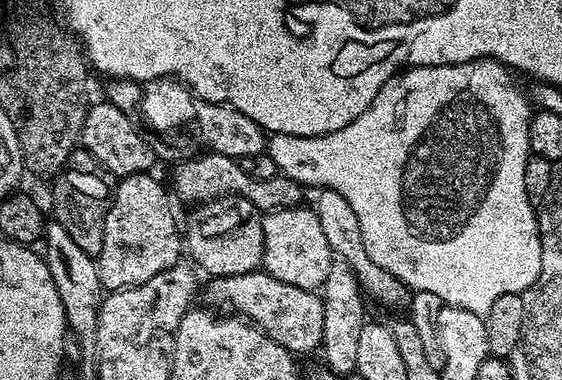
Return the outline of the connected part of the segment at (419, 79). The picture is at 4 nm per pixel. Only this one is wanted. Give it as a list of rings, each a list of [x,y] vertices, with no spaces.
[[[491,58],[446,66],[422,66],[421,68],[408,66],[390,77],[378,90],[372,105],[362,114],[358,114],[354,122],[342,126],[342,130],[334,130],[330,134],[321,136],[274,134],[267,139],[266,151],[268,157],[276,164],[279,175],[288,176],[303,186],[313,184],[316,190],[329,188],[342,194],[358,216],[368,257],[400,279],[409,290],[430,291],[431,294],[439,296],[445,305],[472,311],[483,317],[490,310],[490,306],[494,306],[494,301],[502,298],[502,294],[515,292],[523,294],[542,270],[542,242],[538,212],[529,200],[520,204],[520,192],[526,192],[526,162],[530,155],[528,131],[534,108],[528,99],[527,91],[516,85],[515,78],[517,79],[513,69]]]

